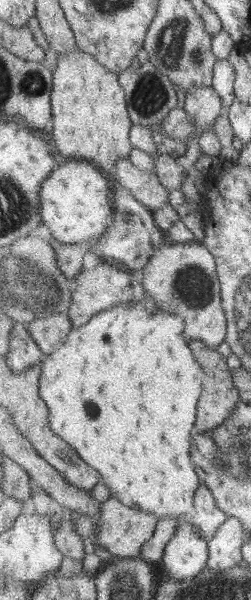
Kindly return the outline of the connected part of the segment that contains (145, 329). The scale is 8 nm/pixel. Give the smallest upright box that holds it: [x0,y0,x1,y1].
[39,296,205,522]

